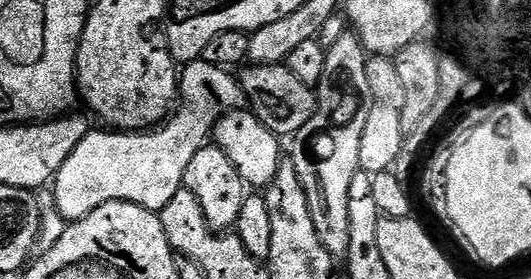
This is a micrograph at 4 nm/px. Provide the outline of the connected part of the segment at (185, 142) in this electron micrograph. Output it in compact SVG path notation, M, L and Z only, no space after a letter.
M212 71L209 74L208 85L196 85L194 74L181 72L178 77L178 104L174 112L167 121L153 128L143 131L104 131L108 133L89 131L86 139L78 143L70 159L62 163L54 178L56 209L65 222L86 219L90 211L111 201L125 201L143 209L159 211L166 207L166 203L170 203L170 199L174 199L174 195L178 195L178 191L184 188L184 176L186 167L190 167L190 159L194 159L199 149L209 144L216 124L226 114L241 108L246 101L243 84L237 78L235 81L231 72Z

